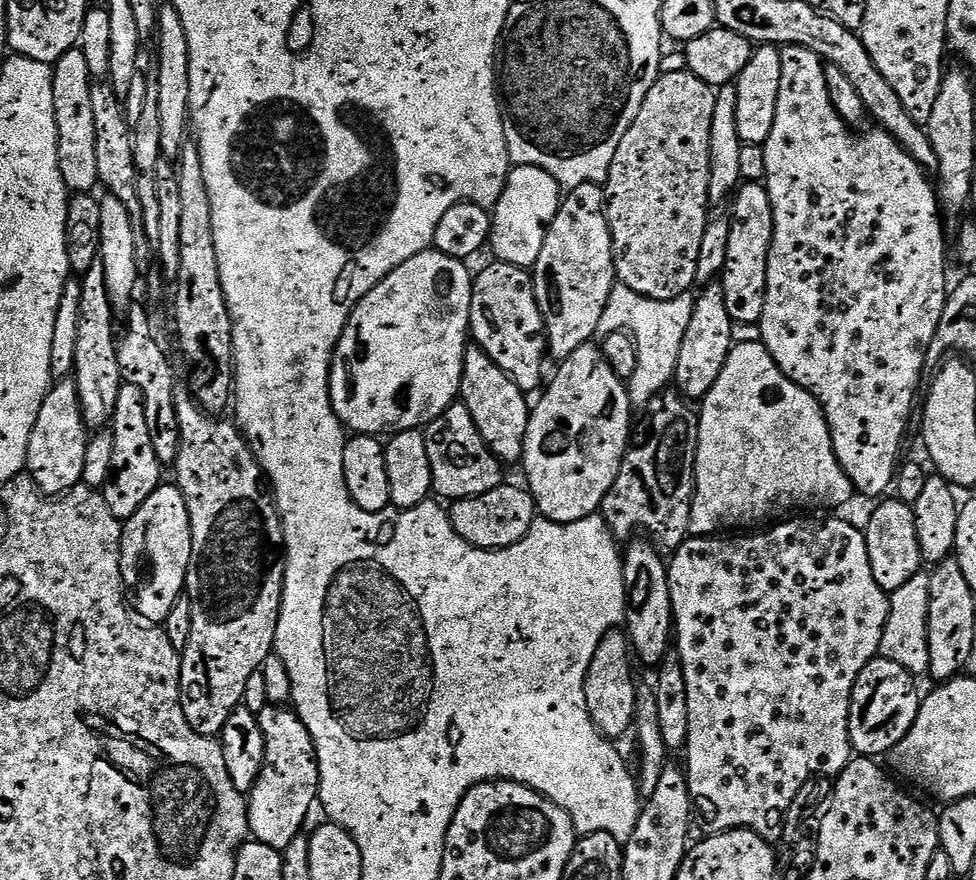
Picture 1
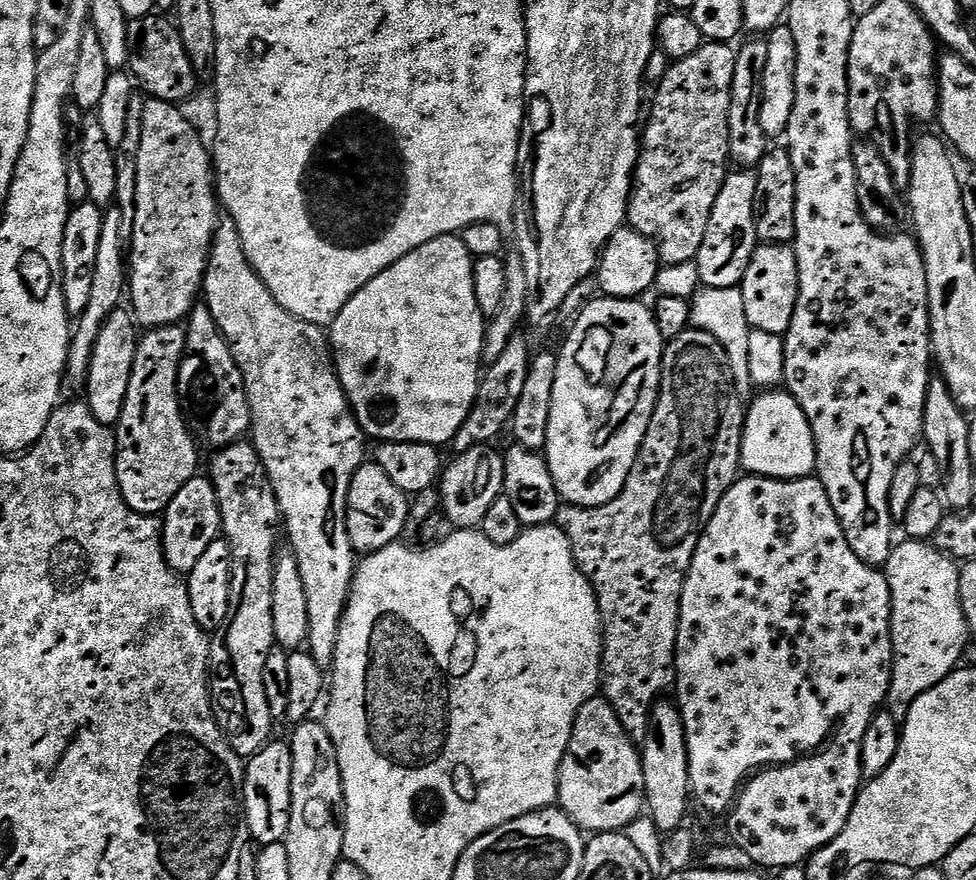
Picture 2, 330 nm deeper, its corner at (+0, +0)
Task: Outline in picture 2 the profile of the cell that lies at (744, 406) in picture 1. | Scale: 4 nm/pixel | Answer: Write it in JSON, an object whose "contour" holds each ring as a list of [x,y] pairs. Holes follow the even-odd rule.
{"contour":[[[764,390],[751,397],[744,414],[744,425],[740,437],[740,466],[745,473],[754,476],[768,476],[772,480],[801,480],[816,471],[816,443],[810,430],[810,422],[787,390]]]}

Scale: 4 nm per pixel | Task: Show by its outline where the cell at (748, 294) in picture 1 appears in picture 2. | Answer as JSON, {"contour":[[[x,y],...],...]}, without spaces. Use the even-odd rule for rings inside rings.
{"contour":[[[761,243],[754,250],[746,274],[738,286],[742,294],[746,318],[752,330],[783,337],[793,317],[798,292],[796,254],[787,244]]]}

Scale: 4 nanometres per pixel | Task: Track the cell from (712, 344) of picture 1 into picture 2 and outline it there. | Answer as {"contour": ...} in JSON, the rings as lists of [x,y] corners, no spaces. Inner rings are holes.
{"contour":[[[732,170],[725,175],[722,190],[714,202],[702,246],[698,250],[695,264],[703,287],[735,288],[740,285],[746,274],[746,266],[758,246],[756,227],[754,226],[754,190],[756,178],[748,170]]]}

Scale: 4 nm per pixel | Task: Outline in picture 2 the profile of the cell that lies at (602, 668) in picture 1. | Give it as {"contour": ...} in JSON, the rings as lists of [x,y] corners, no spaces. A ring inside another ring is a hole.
{"contour":[[[603,695],[593,696],[581,706],[574,718],[568,753],[562,758],[560,773],[556,779],[556,795],[559,807],[588,834],[624,830],[645,811],[644,779],[639,747],[632,737],[626,734],[622,722],[618,722],[618,714],[614,714],[610,702],[605,700]]]}

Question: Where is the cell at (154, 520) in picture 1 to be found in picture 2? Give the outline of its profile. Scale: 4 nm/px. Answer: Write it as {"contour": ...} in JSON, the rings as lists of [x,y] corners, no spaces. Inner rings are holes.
{"contour":[[[197,474],[190,482],[186,482],[186,486],[182,486],[182,490],[178,490],[178,494],[174,494],[174,498],[162,513],[165,562],[181,574],[192,572],[198,558],[206,554],[206,546],[217,540],[221,532],[220,507],[214,486],[207,475]]]}

